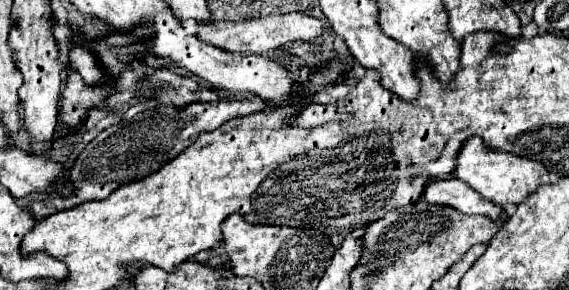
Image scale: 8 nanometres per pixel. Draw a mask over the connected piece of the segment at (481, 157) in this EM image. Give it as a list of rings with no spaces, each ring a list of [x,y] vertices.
[[[468,137],[458,155],[456,155],[456,169],[452,173],[456,179],[468,183],[474,191],[478,191],[484,199],[494,201],[496,205],[518,205],[522,203],[530,193],[534,193],[540,185],[546,185],[550,181],[548,171],[544,165],[538,165],[538,161],[518,157],[512,153],[490,149],[482,137]]]

